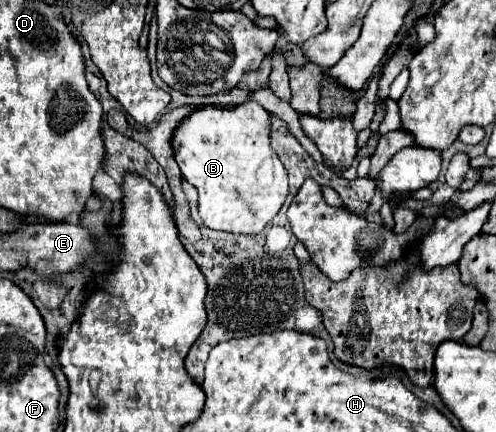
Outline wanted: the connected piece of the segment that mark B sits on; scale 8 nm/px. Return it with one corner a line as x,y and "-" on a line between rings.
245,101
243,105
233,109
203,105
191,115
187,115
181,125
177,125
171,145
183,179
199,191
199,215
209,229
239,235
257,235
283,207
289,193
287,169
277,157
277,153
271,149
271,115
259,103

